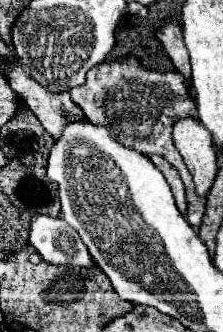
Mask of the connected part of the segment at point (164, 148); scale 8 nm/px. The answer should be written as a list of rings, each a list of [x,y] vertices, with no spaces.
[[[127,56],[121,60],[97,64],[95,68],[91,68],[91,72],[87,72],[85,84],[79,88],[71,88],[69,94],[71,100],[75,100],[75,104],[79,104],[79,108],[85,112],[87,120],[111,128],[121,144],[139,152],[159,154],[179,170],[187,194],[187,220],[191,226],[199,228],[205,212],[205,198],[195,192],[193,178],[183,164],[181,154],[177,154],[177,150],[173,148],[171,138],[171,126],[179,118],[193,114],[195,110],[195,100],[187,90],[189,88],[183,84],[183,76],[179,76],[177,72],[153,72],[143,68],[135,56]]]

